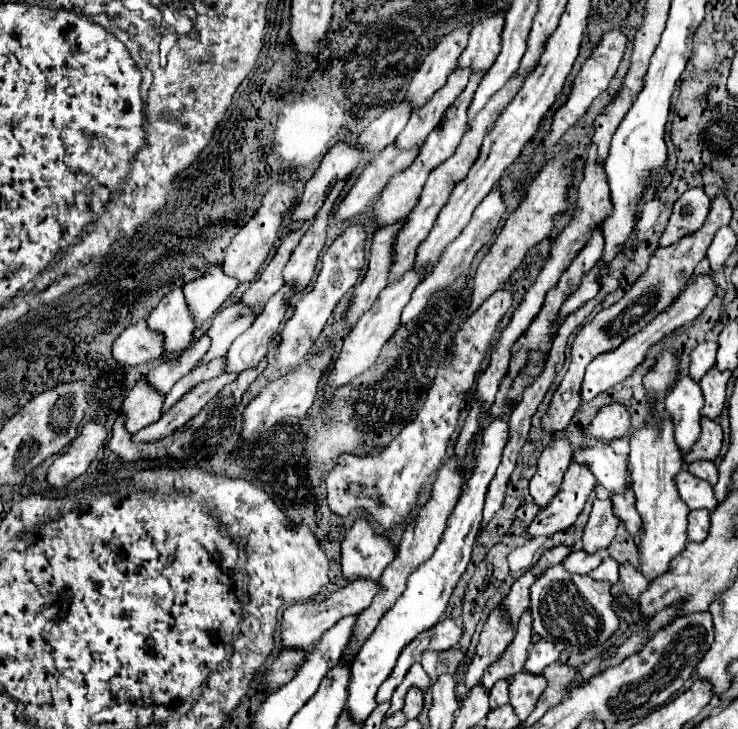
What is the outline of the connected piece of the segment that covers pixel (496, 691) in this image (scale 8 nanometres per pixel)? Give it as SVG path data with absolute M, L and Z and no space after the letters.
M498 680L490 690L490 708L508 702L508 680Z

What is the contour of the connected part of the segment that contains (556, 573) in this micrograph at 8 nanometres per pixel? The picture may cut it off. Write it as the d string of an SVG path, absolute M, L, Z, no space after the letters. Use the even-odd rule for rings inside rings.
M606 556L602 564L590 572L590 576L570 574L558 564L554 568L548 568L542 574L542 578L538 578L532 584L530 608L534 616L534 632L540 638L552 644L558 644L562 648L570 648L574 652L584 652L588 648L606 644L614 636L614 632L618 630L620 618L612 610L610 584L616 584L618 580L618 562ZM598 580L606 580L610 584L604 584Z

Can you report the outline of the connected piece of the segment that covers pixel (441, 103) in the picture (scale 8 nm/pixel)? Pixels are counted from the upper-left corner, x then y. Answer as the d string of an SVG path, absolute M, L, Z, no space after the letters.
M456 68L452 76L448 76L448 82L430 96L430 100L422 106L416 108L406 124L406 128L400 132L396 138L396 144L400 148L412 148L412 146L422 146L426 136L440 124L446 108L460 96L460 92L466 88L468 78L472 72L468 68Z

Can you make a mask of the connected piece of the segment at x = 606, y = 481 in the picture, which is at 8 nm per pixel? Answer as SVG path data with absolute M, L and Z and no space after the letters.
M590 444L588 448L576 448L572 452L576 464L588 464L596 480L612 494L624 492L628 480L628 456L618 456L608 444Z

